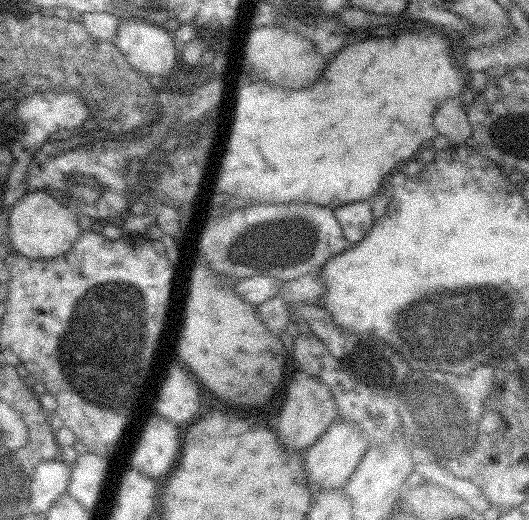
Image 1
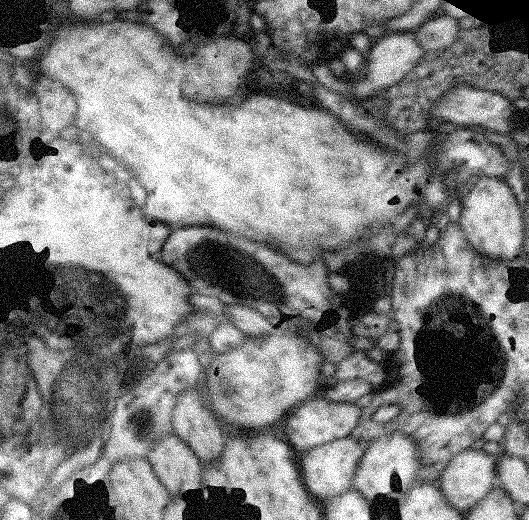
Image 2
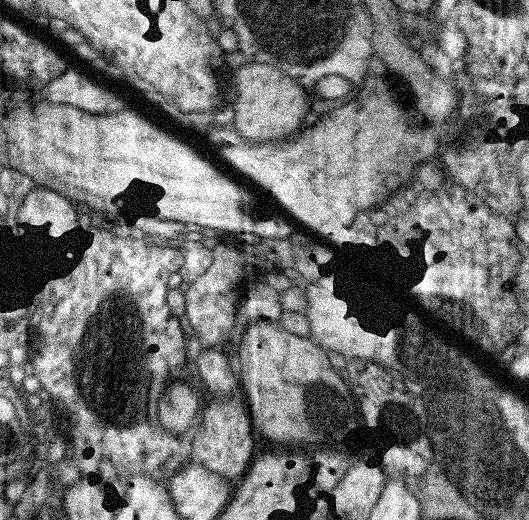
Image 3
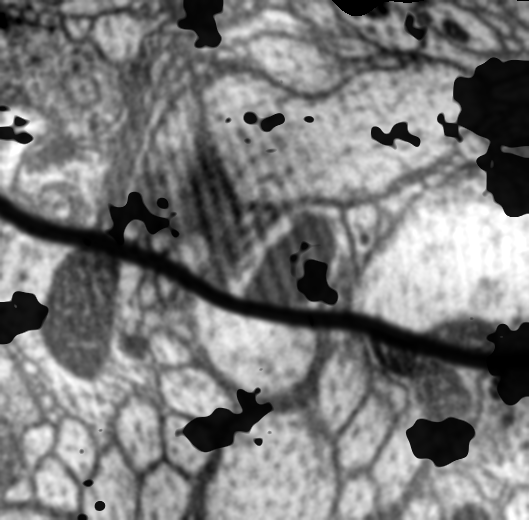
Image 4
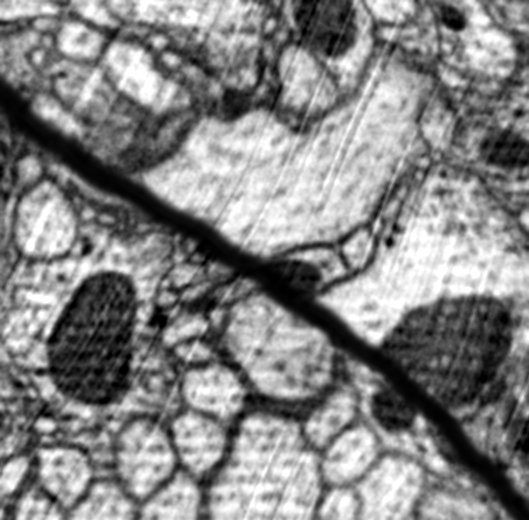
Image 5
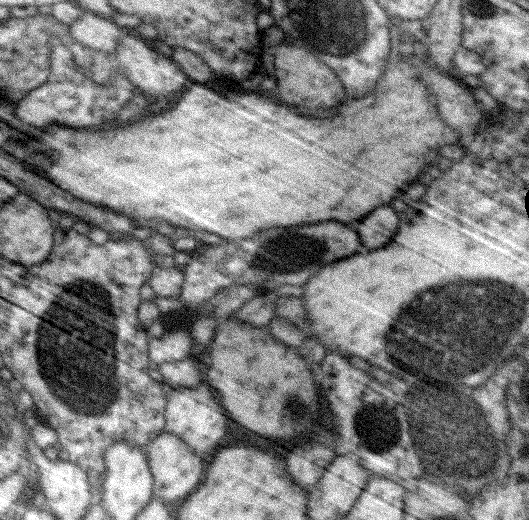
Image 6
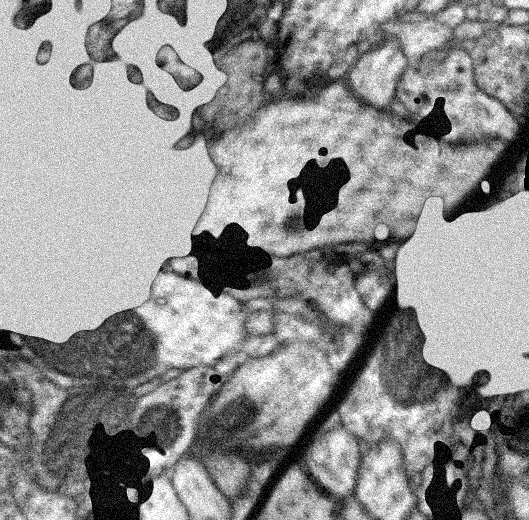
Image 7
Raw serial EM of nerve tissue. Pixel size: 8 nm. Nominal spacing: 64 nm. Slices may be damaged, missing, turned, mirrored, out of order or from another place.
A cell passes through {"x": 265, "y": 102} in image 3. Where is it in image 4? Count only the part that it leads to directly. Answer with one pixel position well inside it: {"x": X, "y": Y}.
{"x": 303, "y": 69}

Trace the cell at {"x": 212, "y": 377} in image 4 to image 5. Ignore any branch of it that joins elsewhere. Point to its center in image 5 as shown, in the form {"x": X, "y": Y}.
{"x": 213, "y": 387}

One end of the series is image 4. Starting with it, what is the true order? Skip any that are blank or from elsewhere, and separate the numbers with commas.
4, 1, 2, 5, 6, 7, 3

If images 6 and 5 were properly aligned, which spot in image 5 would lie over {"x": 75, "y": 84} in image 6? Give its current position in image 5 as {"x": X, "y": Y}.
{"x": 59, "y": 108}

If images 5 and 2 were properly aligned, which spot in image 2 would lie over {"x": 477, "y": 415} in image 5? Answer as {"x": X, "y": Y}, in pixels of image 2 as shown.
{"x": 39, "y": 346}

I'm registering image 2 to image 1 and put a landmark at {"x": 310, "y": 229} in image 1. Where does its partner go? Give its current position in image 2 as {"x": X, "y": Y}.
{"x": 194, "y": 245}

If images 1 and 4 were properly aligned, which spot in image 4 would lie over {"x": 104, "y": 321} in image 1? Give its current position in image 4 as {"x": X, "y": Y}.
{"x": 81, "y": 290}

